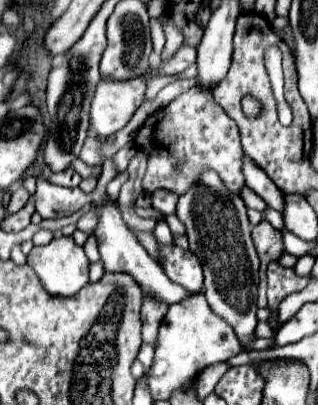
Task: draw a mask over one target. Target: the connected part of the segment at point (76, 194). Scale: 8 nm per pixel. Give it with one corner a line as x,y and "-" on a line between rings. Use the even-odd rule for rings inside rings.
113,157
105,159
103,171
105,173
101,175
97,189
89,195
85,195
79,187
59,187
59,185
45,181
43,177
37,177
37,191
35,191
37,213
43,219
57,219
57,217
65,217
65,215
73,215
85,203
99,205
105,199
107,183
117,175
117,167
113,163

